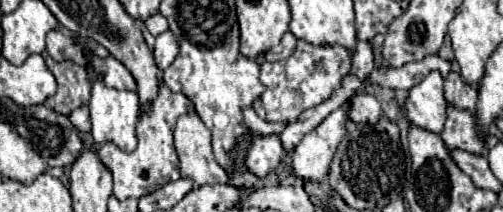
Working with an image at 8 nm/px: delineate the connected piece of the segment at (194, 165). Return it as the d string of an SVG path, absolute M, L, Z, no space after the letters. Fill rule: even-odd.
M196 111L184 113L174 127L174 147L180 157L182 177L190 177L194 187L206 183L228 183L226 171L214 163L210 129L198 119Z

